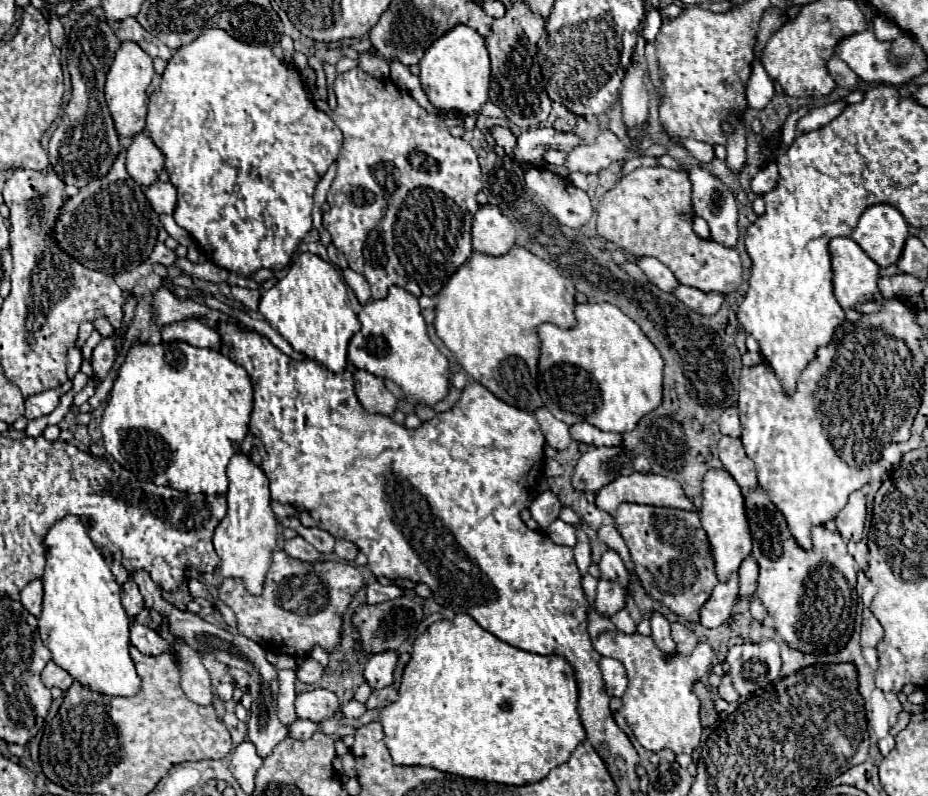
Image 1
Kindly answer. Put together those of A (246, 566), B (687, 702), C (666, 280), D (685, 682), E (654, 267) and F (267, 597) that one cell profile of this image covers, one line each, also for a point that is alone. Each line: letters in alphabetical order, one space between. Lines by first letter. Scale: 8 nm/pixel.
A
B D
C E
F

